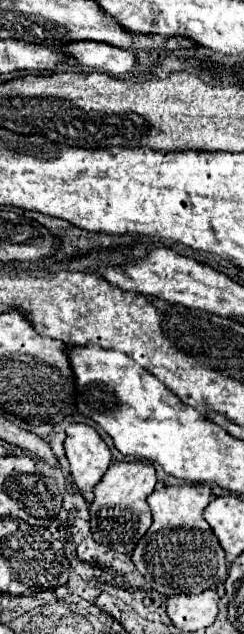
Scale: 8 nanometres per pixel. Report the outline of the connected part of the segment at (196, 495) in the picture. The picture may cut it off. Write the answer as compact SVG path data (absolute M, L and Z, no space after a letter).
M172 485L158 489L148 497L154 523L138 541L132 561L150 587L158 593L164 593L166 597L194 595L214 589L216 581L228 573L224 549L202 517L202 511L210 503L210 495L210 485Z

